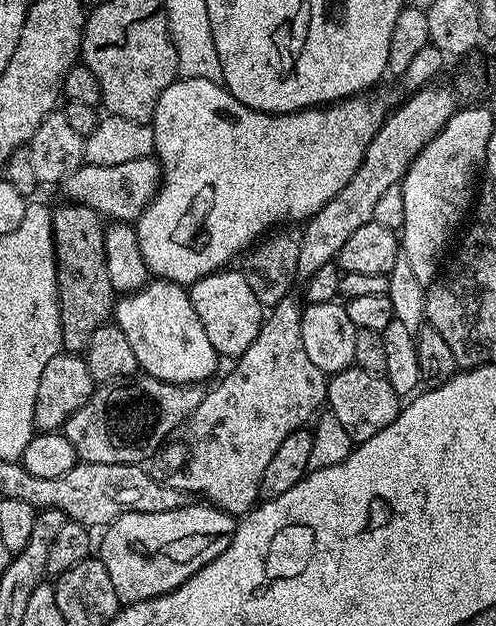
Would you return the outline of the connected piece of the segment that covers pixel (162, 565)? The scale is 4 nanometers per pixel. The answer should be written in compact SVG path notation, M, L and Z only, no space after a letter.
M192 505L169 513L125 513L102 532L97 555L109 569L120 604L149 601L180 587L213 557L225 553L235 536L236 516L210 505Z

